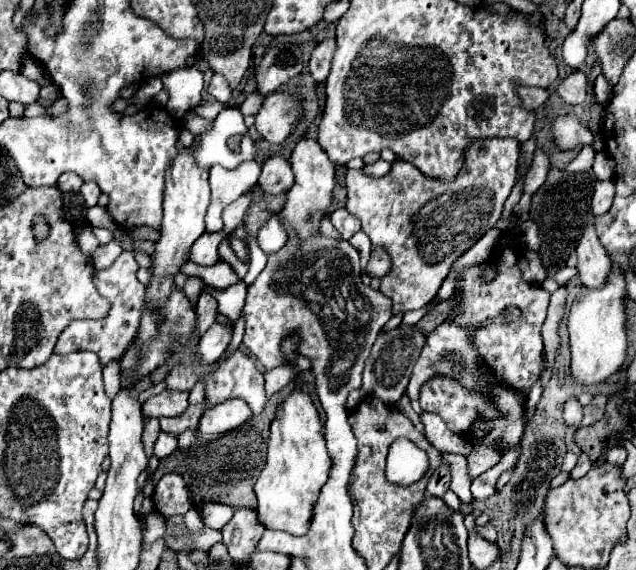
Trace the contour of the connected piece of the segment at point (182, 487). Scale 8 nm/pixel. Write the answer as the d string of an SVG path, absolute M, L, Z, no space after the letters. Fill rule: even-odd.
M168 473L158 481L152 501L156 511L164 517L182 517L194 507L186 483L178 473Z

